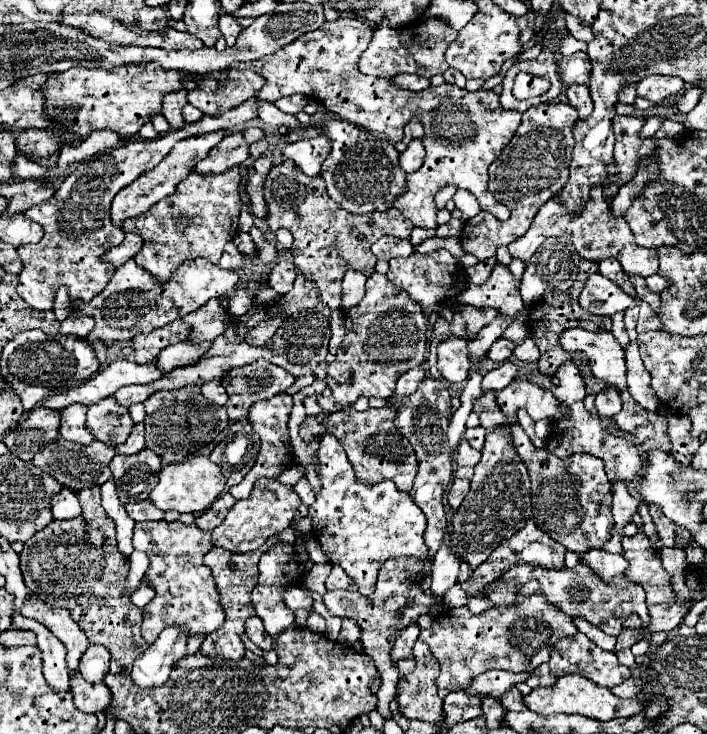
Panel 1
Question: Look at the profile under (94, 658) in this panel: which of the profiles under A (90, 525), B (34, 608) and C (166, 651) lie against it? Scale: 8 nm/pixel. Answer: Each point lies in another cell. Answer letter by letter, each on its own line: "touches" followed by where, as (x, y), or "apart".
A: touches (98, 643)
B: touches (81, 656)
C: apart

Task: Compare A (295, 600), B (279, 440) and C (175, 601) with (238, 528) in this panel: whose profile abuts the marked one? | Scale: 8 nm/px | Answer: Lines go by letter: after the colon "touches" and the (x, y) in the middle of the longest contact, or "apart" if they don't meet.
A: apart
B: touches (254, 483)
C: touches (210, 539)

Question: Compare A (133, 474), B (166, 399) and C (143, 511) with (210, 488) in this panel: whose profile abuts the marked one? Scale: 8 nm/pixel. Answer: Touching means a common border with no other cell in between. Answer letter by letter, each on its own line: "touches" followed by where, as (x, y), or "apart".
A: touches (157, 482)
B: touches (178, 462)
C: touches (155, 506)

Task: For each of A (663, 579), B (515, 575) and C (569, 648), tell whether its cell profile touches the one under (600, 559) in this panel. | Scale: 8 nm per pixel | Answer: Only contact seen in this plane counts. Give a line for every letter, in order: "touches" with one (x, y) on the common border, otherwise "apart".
A: touches (627, 562)
B: touches (599, 574)
C: apart

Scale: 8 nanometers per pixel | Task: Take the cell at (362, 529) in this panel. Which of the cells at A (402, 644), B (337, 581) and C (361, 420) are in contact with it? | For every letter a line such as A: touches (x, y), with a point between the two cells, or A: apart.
A: apart
B: touches (347, 575)
C: touches (354, 471)

